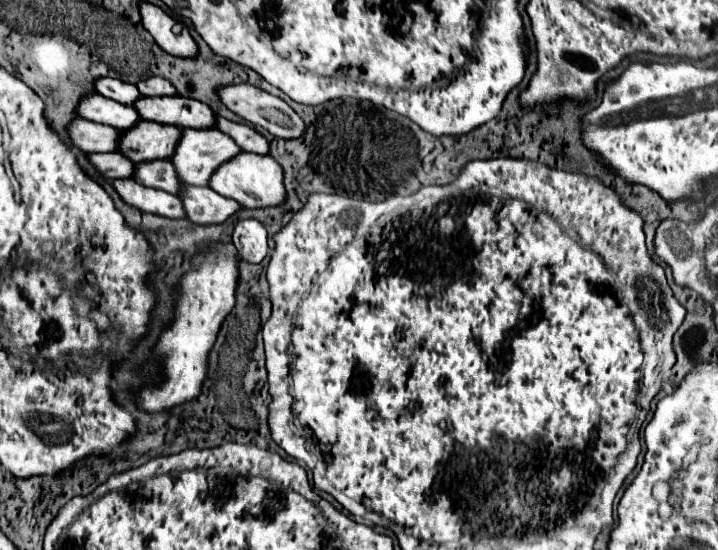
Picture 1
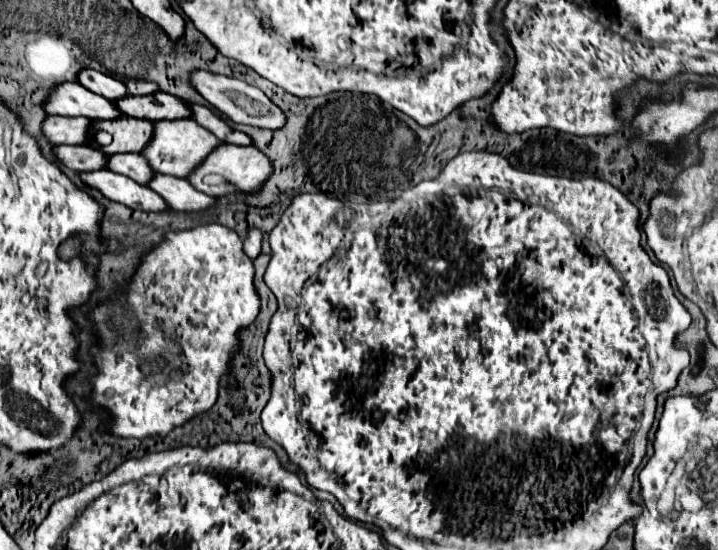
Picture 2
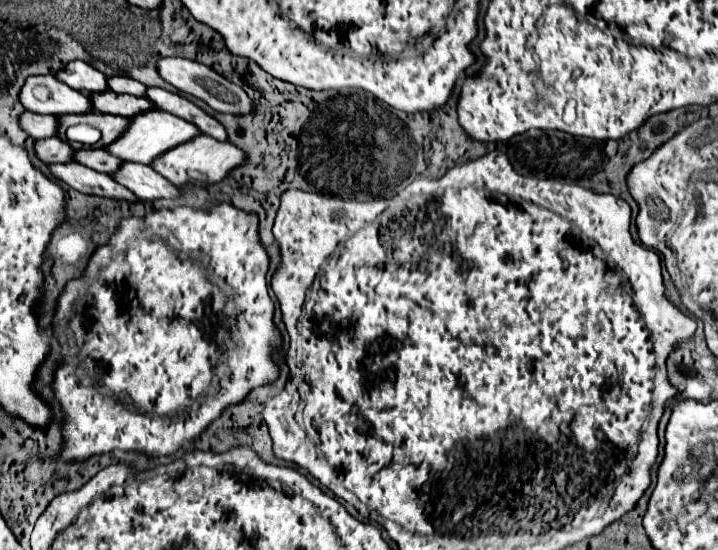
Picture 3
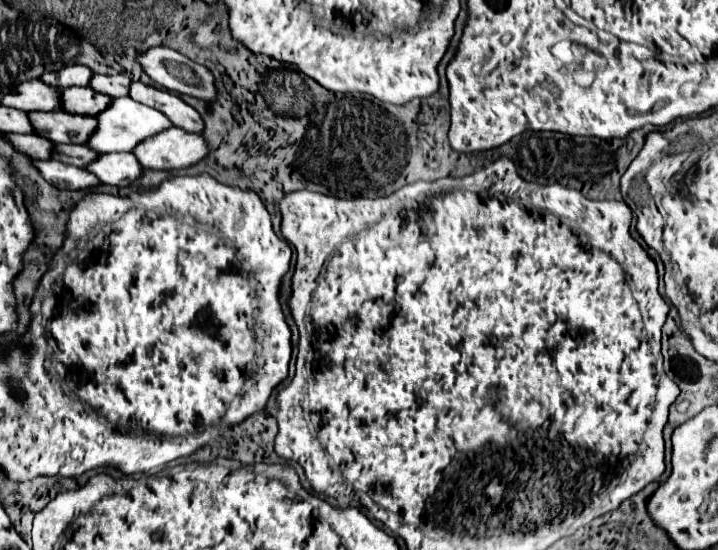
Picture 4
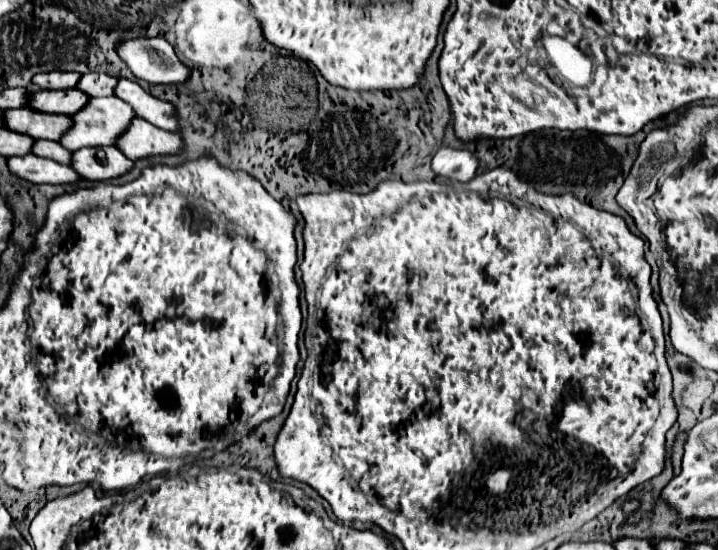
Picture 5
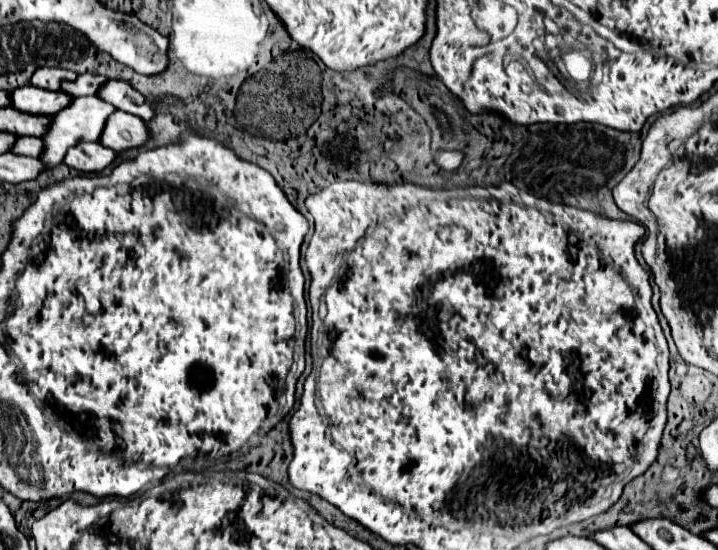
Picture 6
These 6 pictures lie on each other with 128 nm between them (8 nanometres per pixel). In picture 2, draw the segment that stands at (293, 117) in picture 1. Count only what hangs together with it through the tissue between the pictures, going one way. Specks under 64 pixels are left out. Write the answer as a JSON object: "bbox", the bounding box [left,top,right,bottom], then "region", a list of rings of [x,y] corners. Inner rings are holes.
{"bbox":[192,70,286,130],"region":[[[198,70],[198,72],[192,72],[192,84],[212,106],[216,106],[220,112],[224,112],[236,124],[248,124],[248,126],[256,126],[256,128],[268,128],[268,130],[280,130],[286,124],[286,114],[260,88],[256,88],[244,80]]]}

